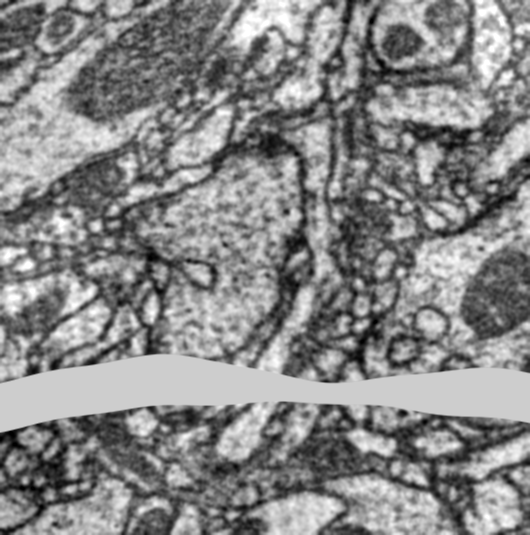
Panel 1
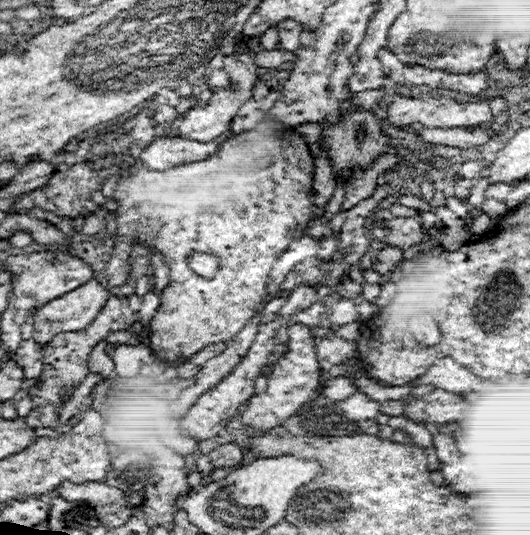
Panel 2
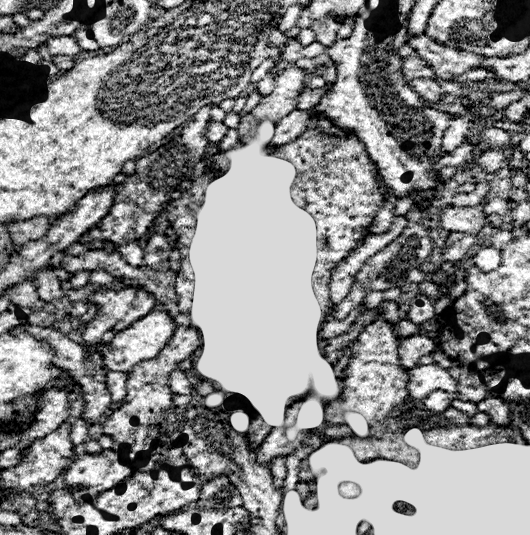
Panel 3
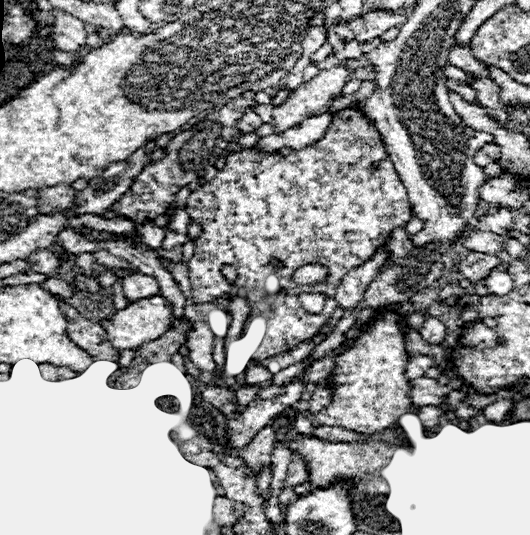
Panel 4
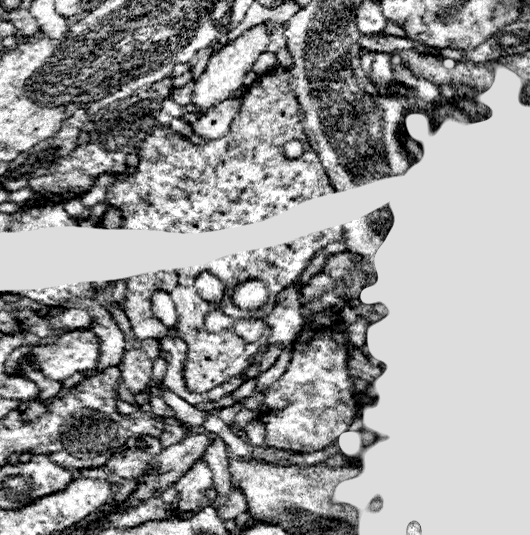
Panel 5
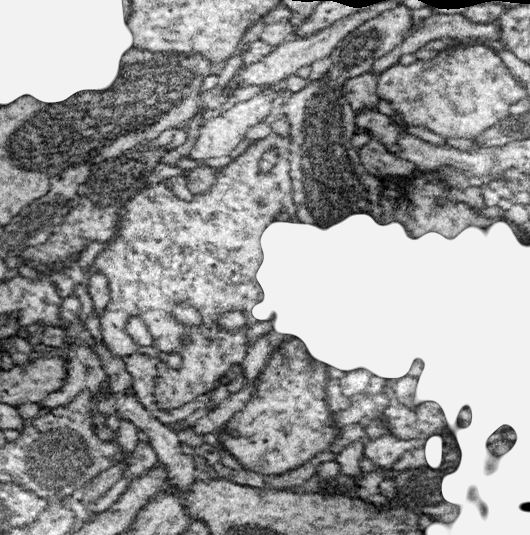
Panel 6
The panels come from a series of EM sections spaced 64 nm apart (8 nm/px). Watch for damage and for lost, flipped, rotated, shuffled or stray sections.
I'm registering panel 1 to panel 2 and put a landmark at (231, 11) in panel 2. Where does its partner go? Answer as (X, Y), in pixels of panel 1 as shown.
(213, 25)

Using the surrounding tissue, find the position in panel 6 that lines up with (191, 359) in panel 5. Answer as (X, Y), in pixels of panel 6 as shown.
(161, 374)

